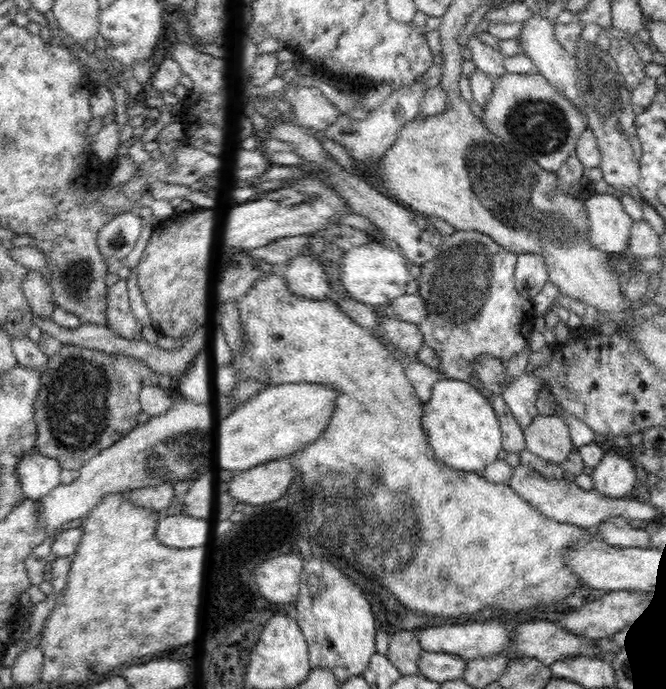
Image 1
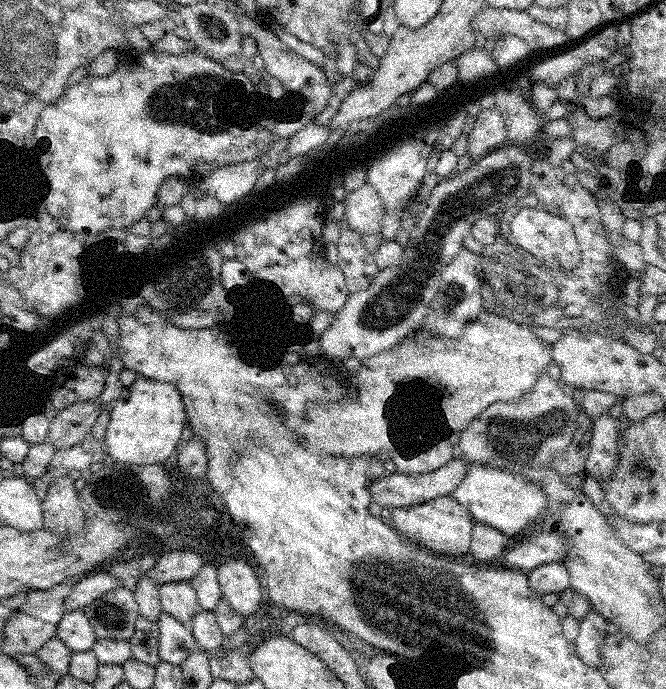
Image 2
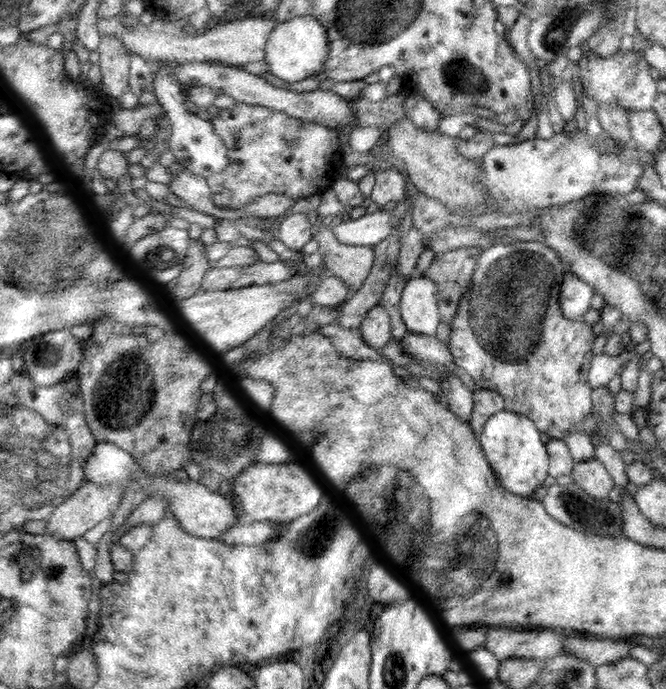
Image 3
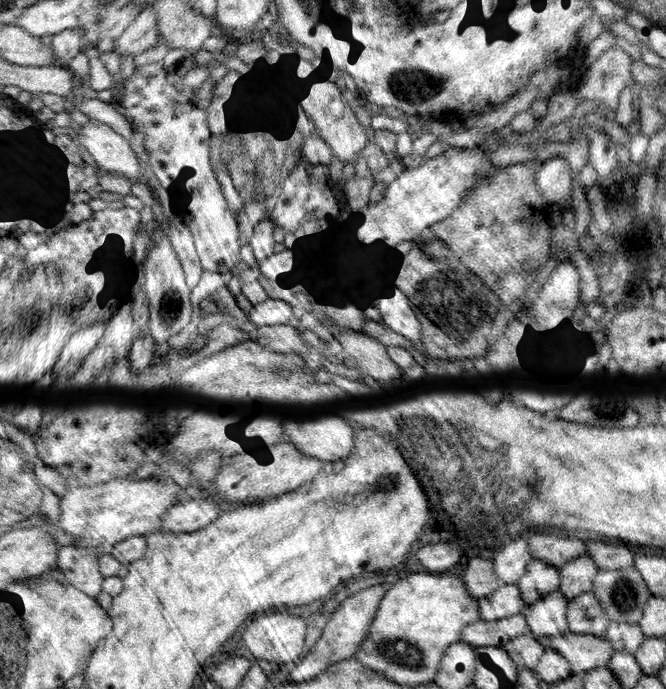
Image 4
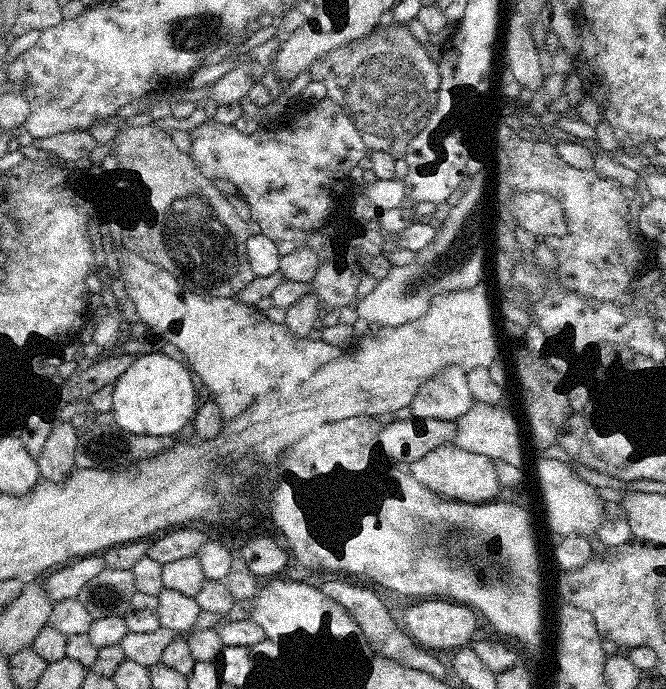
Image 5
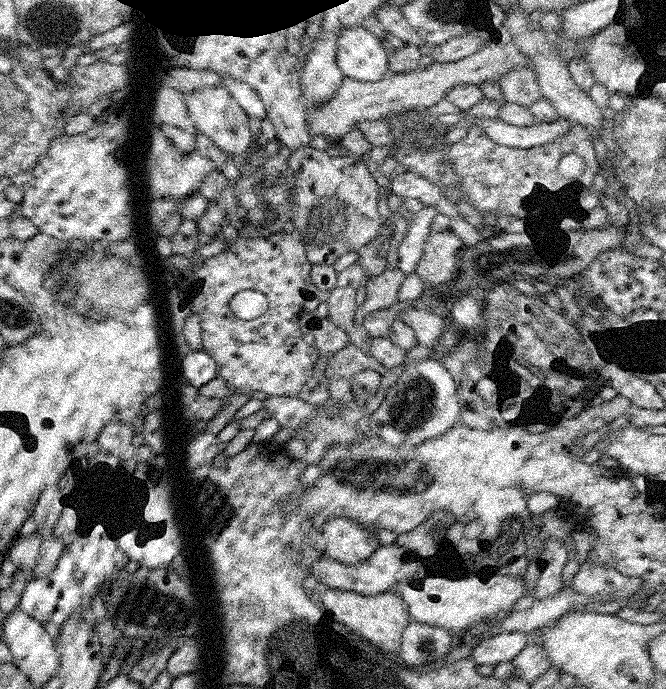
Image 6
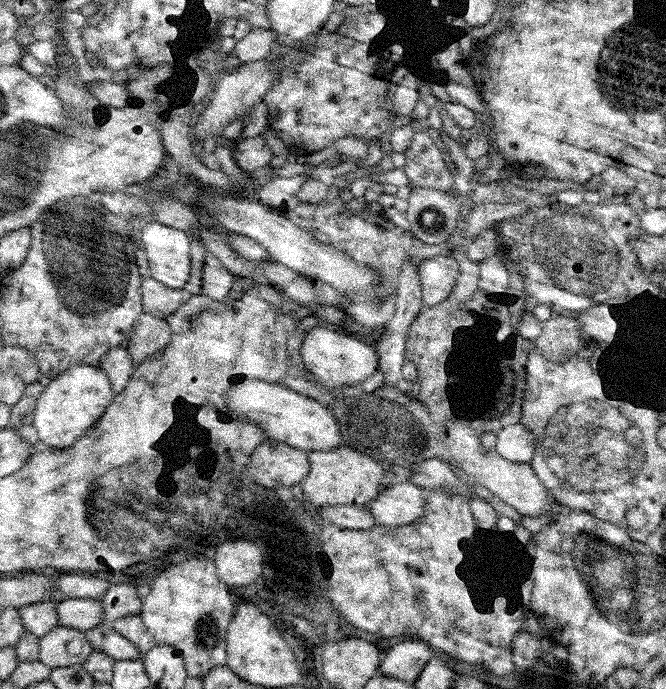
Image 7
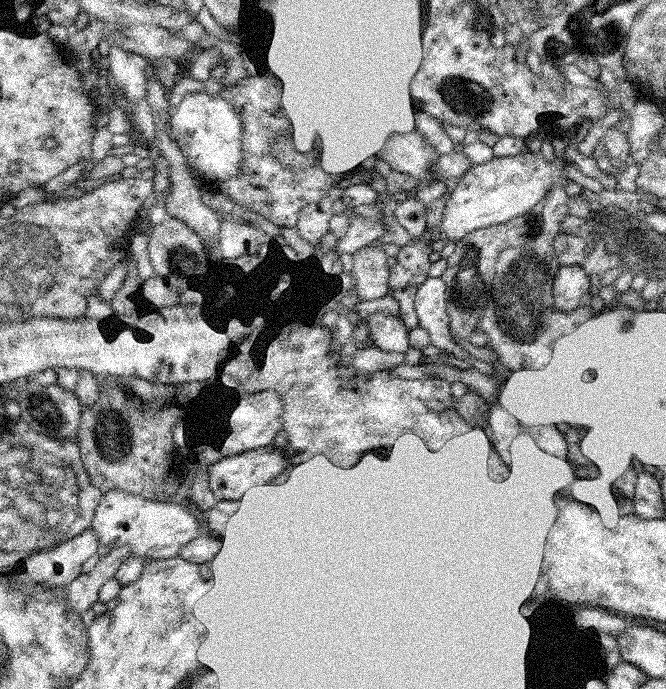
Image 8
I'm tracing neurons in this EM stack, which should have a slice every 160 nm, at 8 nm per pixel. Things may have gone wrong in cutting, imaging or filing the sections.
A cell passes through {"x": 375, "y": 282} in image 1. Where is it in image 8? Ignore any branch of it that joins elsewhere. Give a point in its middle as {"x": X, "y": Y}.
{"x": 430, "y": 302}

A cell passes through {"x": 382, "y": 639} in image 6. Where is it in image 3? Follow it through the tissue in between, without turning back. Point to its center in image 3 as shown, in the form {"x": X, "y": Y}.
{"x": 283, "y": 493}

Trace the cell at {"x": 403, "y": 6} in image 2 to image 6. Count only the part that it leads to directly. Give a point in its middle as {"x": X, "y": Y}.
{"x": 363, "y": 57}

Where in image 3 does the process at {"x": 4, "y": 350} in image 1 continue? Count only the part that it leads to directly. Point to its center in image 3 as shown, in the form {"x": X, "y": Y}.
{"x": 54, "y": 358}

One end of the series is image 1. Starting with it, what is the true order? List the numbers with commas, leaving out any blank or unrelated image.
1, 7, 3, 8, 4, 5, 2, 6

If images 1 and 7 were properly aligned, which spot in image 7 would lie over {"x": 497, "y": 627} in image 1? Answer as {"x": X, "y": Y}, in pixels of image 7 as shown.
{"x": 17, "y": 583}

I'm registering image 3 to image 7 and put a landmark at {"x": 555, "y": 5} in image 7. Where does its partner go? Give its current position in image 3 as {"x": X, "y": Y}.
{"x": 33, "y": 47}

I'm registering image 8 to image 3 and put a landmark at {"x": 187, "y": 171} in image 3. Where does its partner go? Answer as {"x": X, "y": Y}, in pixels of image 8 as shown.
{"x": 193, "y": 153}

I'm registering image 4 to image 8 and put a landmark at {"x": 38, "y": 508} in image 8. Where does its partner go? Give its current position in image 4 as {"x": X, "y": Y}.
{"x": 3, "y": 486}

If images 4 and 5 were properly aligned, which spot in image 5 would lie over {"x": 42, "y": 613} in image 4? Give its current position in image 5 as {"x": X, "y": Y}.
{"x": 626, "y": 569}

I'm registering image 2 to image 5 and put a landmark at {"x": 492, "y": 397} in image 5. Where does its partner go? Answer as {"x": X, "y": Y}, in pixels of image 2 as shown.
{"x": 470, "y": 439}

